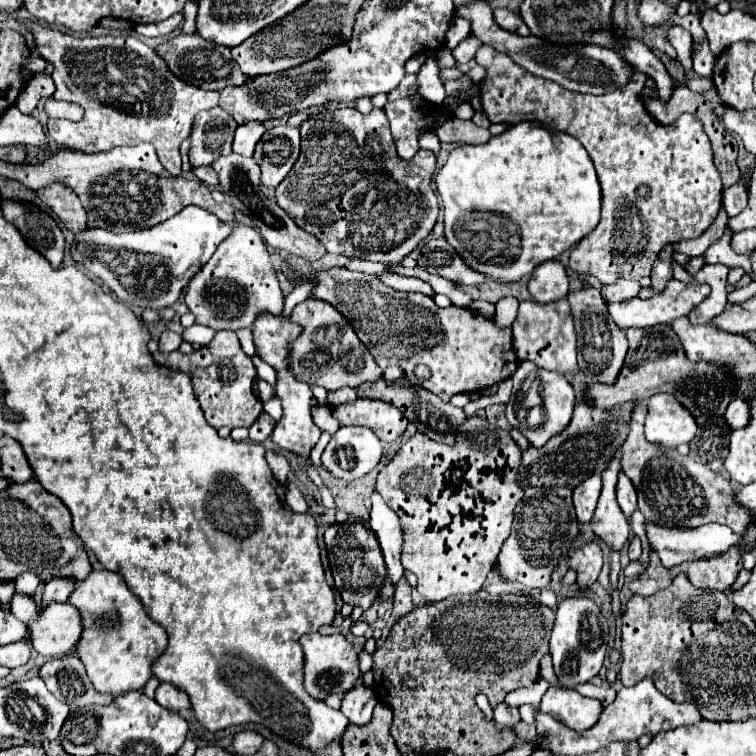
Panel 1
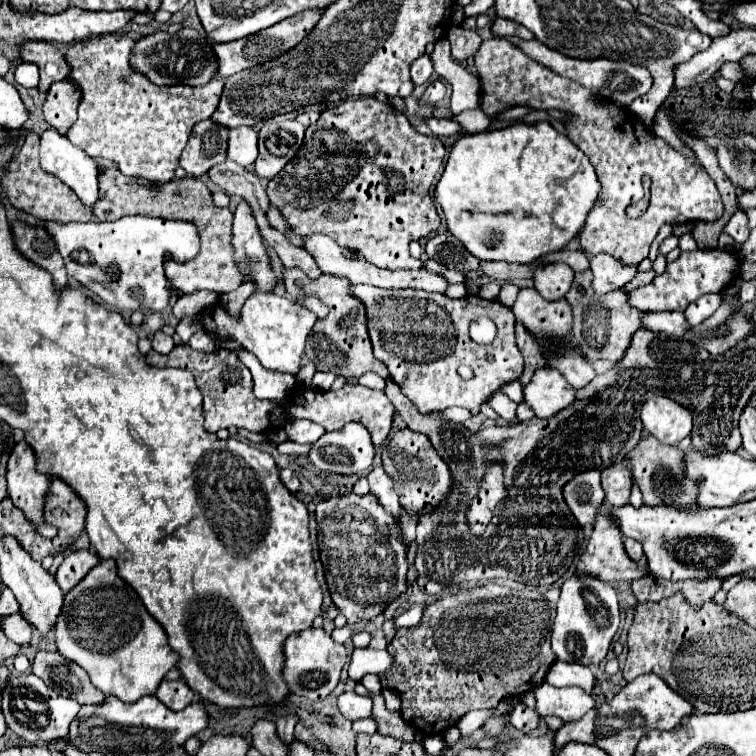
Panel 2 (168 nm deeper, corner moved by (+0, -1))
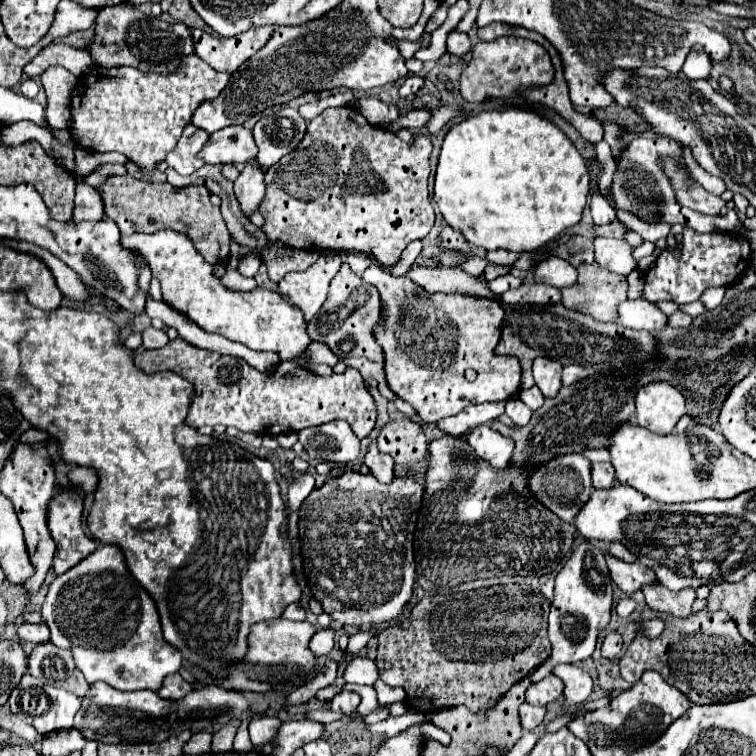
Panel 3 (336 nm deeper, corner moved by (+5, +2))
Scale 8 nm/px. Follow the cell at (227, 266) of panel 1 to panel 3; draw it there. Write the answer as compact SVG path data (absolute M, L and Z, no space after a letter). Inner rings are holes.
M245 165L241 175L235 179L235 195L241 203L243 213L249 217L255 209L259 209L259 203L265 195L265 169L261 165Z

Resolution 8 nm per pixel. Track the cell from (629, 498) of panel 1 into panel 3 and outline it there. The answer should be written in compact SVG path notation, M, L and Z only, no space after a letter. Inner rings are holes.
M611 463L591 465L591 483L595 489L609 489L615 485L615 469Z

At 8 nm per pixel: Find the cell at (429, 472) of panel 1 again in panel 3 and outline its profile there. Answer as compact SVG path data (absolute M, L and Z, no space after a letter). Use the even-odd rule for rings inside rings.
M409 417L391 419L381 429L377 445L383 453L389 453L399 465L407 465L409 461L421 461L427 451L427 441L421 425Z

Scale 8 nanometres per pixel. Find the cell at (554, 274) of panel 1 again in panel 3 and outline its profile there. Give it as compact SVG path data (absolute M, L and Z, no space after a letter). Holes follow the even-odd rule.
M551 255L551 257L543 259L541 263L537 263L535 281L563 289L577 281L577 269L569 261Z

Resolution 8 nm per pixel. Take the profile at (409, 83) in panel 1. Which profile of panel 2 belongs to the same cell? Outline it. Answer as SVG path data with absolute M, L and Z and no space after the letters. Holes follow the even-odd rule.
M422 56L412 64L412 82L416 86L420 86L420 84L428 82L430 78L432 78L432 62L428 56Z

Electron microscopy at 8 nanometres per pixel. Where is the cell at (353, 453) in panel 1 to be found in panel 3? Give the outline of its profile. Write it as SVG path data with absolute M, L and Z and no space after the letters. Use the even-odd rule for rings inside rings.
M331 421L319 427L307 427L299 433L299 441L311 459L349 463L355 461L361 445L347 421Z

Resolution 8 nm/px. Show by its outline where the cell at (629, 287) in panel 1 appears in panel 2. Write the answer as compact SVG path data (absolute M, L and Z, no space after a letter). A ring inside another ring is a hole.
M608 254L594 256L590 260L590 270L594 276L594 280L592 280L594 292L598 292L598 294L620 290L620 288L624 288L626 282L632 280L632 276L636 276L636 266L622 266L622 264L618 264L616 258L612 258Z

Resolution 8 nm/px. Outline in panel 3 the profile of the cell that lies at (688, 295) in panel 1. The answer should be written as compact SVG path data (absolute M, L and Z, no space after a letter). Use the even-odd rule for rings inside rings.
M689 227L683 229L681 239L681 259L677 261L669 249L661 251L655 267L645 273L643 297L649 301L673 301L677 305L697 301L699 295L709 287L727 287L741 273L745 273L747 263L751 265L749 241L739 233L697 233Z

